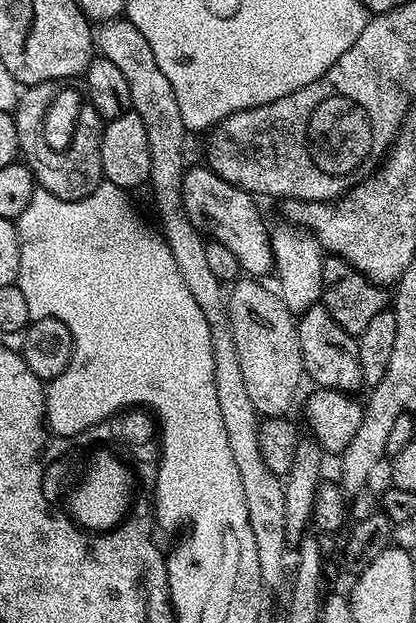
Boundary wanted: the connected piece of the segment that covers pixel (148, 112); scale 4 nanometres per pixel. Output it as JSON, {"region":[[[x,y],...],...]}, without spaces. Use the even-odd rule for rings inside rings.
{"region":[[[127,19],[105,21],[95,30],[94,45],[99,56],[110,59],[122,71],[126,84],[130,87],[131,112],[142,119],[146,126],[146,139],[150,142],[150,190],[156,196],[156,213],[160,216],[159,232],[178,263],[183,283],[201,307],[210,327],[211,346],[214,352],[214,383],[217,388],[218,407],[221,408],[222,423],[229,440],[230,453],[242,482],[246,498],[247,514],[254,533],[254,546],[258,548],[259,573],[265,588],[278,588],[287,580],[286,547],[288,547],[286,527],[286,505],[284,482],[274,475],[262,457],[258,446],[260,416],[250,400],[250,395],[242,378],[241,364],[238,363],[237,348],[234,347],[233,327],[230,323],[226,293],[223,282],[219,281],[206,259],[206,241],[199,229],[184,210],[184,136],[182,111],[178,111],[178,99],[174,99],[174,87],[170,87],[166,75],[158,68],[154,51],[146,43],[142,31]]]}

